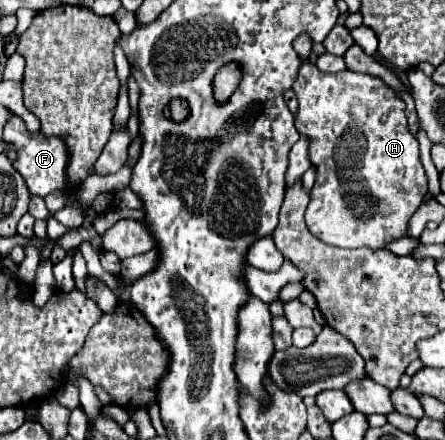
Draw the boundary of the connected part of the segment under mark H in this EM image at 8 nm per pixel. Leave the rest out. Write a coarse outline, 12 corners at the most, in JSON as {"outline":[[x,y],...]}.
{"outline":[[302,62],[306,224],[340,248],[408,234],[428,192],[404,102]]}

